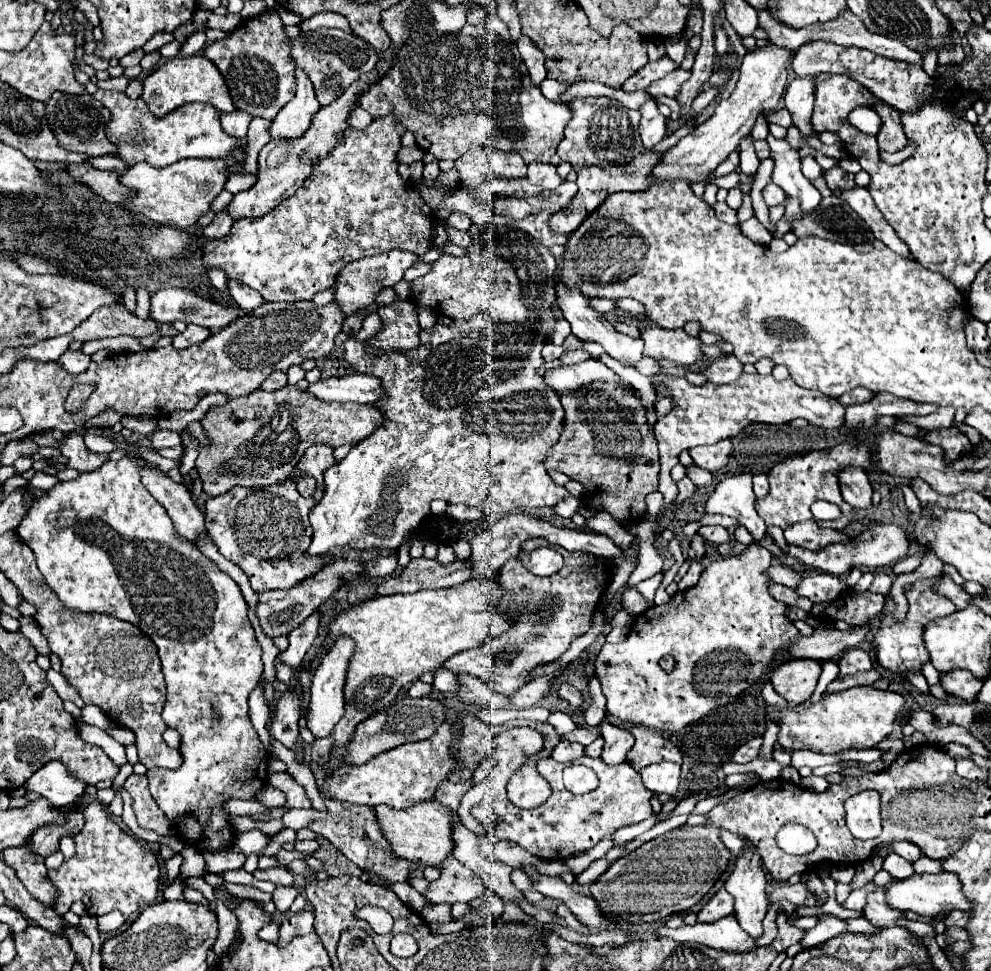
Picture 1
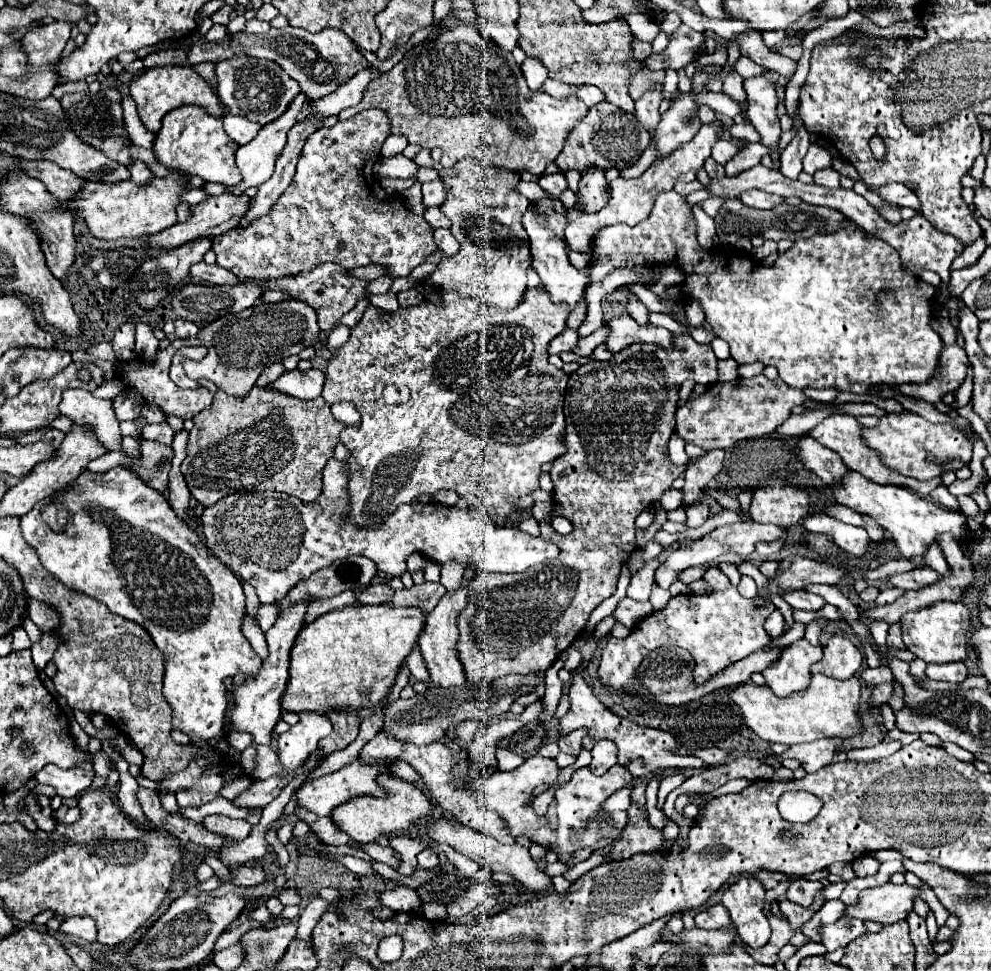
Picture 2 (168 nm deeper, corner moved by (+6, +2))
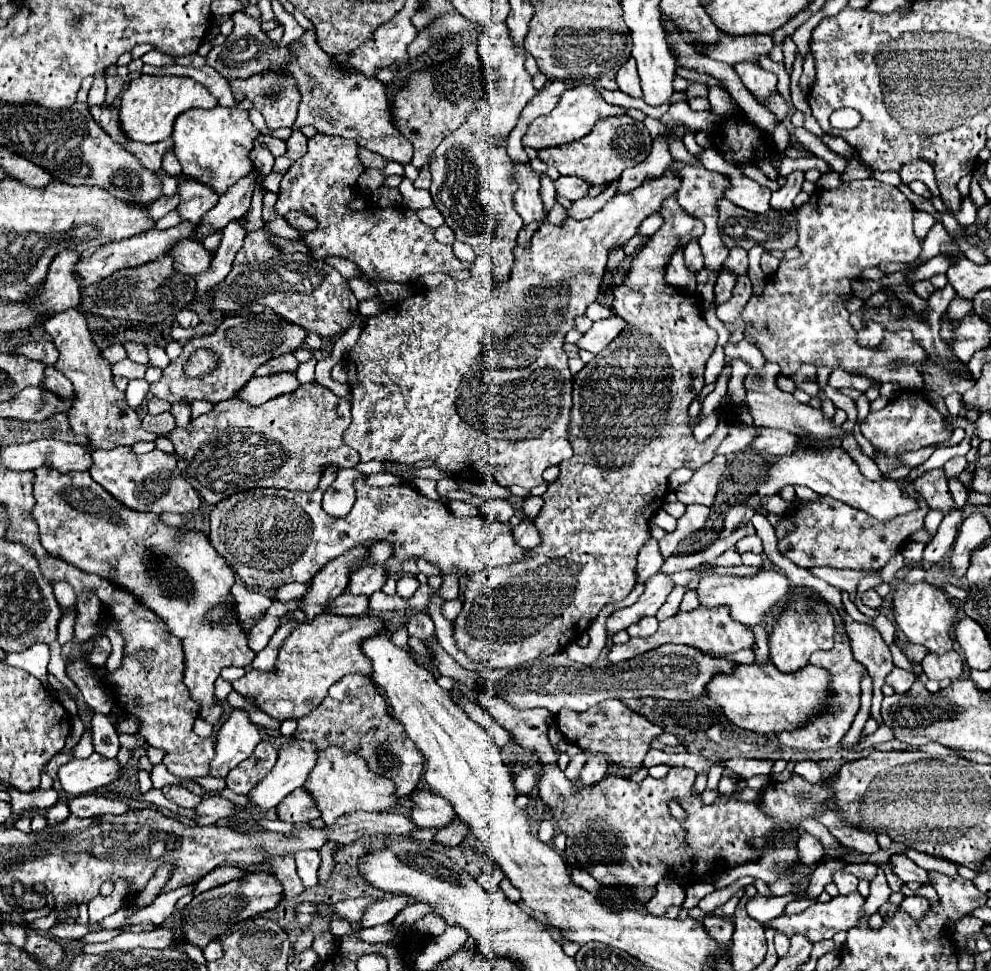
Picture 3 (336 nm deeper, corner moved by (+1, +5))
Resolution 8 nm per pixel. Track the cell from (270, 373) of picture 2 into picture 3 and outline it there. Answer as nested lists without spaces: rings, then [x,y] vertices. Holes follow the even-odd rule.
[[[282,354],[278,358],[272,358],[270,362],[258,366],[254,376],[268,376],[272,372],[296,372],[300,362],[294,358],[294,354]]]

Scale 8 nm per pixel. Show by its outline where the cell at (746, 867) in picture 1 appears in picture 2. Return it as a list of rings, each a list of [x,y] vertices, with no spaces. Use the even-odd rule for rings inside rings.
[[[741,877],[729,885],[723,893],[723,905],[729,909],[739,937],[749,947],[761,947],[765,941],[769,941],[771,927],[763,913],[765,887],[759,879]]]

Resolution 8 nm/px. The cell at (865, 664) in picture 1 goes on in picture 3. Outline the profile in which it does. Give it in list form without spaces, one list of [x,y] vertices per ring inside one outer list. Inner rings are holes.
[[[836,634],[834,636],[836,644],[832,650],[828,652],[814,652],[810,656],[810,664],[822,666],[826,670],[830,670],[832,682],[830,682],[830,692],[836,696],[838,704],[830,704],[826,706],[826,714],[818,714],[818,718],[814,718],[814,722],[806,722],[806,726],[802,726],[802,730],[792,730],[792,732],[782,732],[778,734],[778,740],[784,746],[796,748],[796,750],[822,750],[822,748],[834,748],[838,746],[838,742],[844,738],[844,734],[850,730],[854,716],[860,710],[860,680],[866,674],[866,668],[862,664],[858,664],[852,658],[852,650],[850,650],[850,640],[846,634]]]

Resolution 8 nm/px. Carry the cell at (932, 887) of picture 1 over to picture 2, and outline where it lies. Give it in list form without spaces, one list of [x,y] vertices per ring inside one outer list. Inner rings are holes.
[[[885,883],[881,887],[865,889],[853,907],[845,907],[847,917],[871,919],[881,925],[905,919],[913,911],[913,899],[919,897],[921,887],[911,887],[907,883],[895,885]]]

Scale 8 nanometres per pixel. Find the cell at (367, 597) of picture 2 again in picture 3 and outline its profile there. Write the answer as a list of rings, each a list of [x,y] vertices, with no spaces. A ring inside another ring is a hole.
[[[342,594],[336,598],[336,602],[330,604],[330,612],[338,616],[362,616],[368,610],[368,596],[352,596]]]

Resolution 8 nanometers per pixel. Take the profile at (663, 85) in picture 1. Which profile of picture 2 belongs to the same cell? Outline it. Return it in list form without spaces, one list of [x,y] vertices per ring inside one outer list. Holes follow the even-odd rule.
[[[641,67],[629,83],[629,95],[633,99],[639,99],[645,91],[653,89],[653,85],[657,85],[657,81],[665,79],[665,71],[647,71],[645,67]]]

